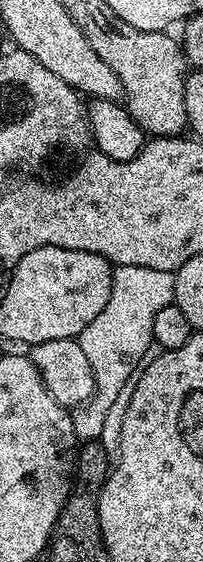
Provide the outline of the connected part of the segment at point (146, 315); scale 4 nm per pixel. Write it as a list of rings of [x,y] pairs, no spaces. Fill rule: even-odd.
[[[147,266],[114,267],[111,298],[107,298],[107,306],[103,306],[95,322],[84,328],[79,337],[83,354],[87,354],[87,362],[91,362],[91,374],[95,374],[97,390],[87,404],[82,404],[72,413],[78,441],[97,442],[102,439],[109,411],[116,406],[117,399],[119,404],[126,395],[131,381],[150,355],[149,348],[154,347],[155,314],[172,303],[173,273],[151,270]]]

